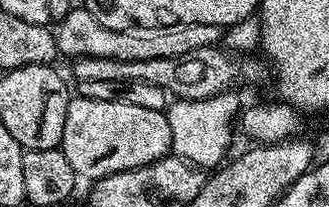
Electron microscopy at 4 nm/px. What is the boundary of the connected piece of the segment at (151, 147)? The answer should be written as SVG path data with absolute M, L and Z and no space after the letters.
M69 98L59 150L81 180L95 181L110 173L138 169L164 158L172 150L170 121L164 111L142 109L122 101Z

